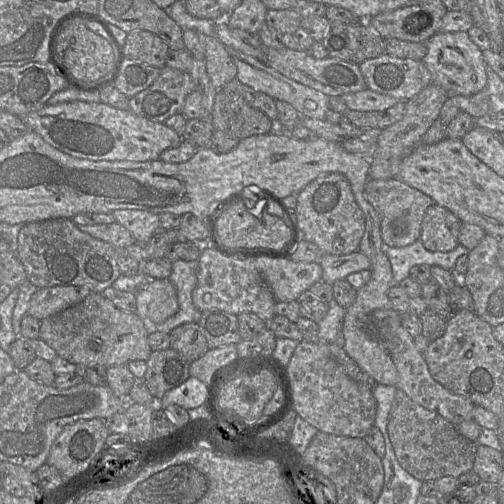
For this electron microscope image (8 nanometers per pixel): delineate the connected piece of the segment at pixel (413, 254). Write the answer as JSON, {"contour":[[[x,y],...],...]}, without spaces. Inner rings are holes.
{"contour":[[[419,239],[405,247],[390,247],[383,243],[383,252],[390,261],[394,284],[400,284],[409,277],[410,269],[416,265],[439,266],[452,270],[457,259],[467,255],[469,250],[459,244],[450,252],[430,252]]]}

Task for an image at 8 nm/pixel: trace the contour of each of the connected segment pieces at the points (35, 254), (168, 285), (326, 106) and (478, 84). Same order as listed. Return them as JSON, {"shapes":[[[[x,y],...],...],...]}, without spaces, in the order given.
{"shapes":[[[[57,218],[25,224],[17,237],[17,257],[24,267],[27,282],[37,289],[81,286],[92,292],[102,292],[111,287],[120,275],[116,248],[81,231],[71,219]]],[[[146,277],[146,284],[133,293],[136,297],[136,314],[141,319],[149,318],[154,323],[162,323],[179,309],[175,286],[168,278]]],[[[227,47],[227,49],[237,67],[236,79],[240,83],[247,85],[256,91],[263,92],[274,100],[281,100],[291,104],[299,113],[301,113],[302,117],[316,120],[326,119],[326,114],[330,109],[330,96],[287,78],[267,66],[264,62],[251,56],[245,55],[231,47]]],[[[438,31],[427,41],[426,46],[427,54],[423,62],[431,74],[432,83],[443,89],[448,97],[471,96],[487,85],[487,66],[482,52],[467,32]]]]}

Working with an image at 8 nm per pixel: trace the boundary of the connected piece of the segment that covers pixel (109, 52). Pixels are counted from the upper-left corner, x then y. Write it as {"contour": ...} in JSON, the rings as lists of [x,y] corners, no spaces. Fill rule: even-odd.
{"contour":[[[81,20],[66,24],[54,42],[54,56],[58,64],[80,86],[98,85],[110,75],[115,54],[110,43],[102,36],[85,26]]]}

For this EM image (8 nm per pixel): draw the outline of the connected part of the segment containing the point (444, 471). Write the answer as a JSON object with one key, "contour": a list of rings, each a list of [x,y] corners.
{"contour":[[[396,389],[389,412],[387,432],[400,466],[420,481],[460,475],[471,471],[477,444],[464,438],[455,425],[435,411],[411,400],[401,389]]]}

